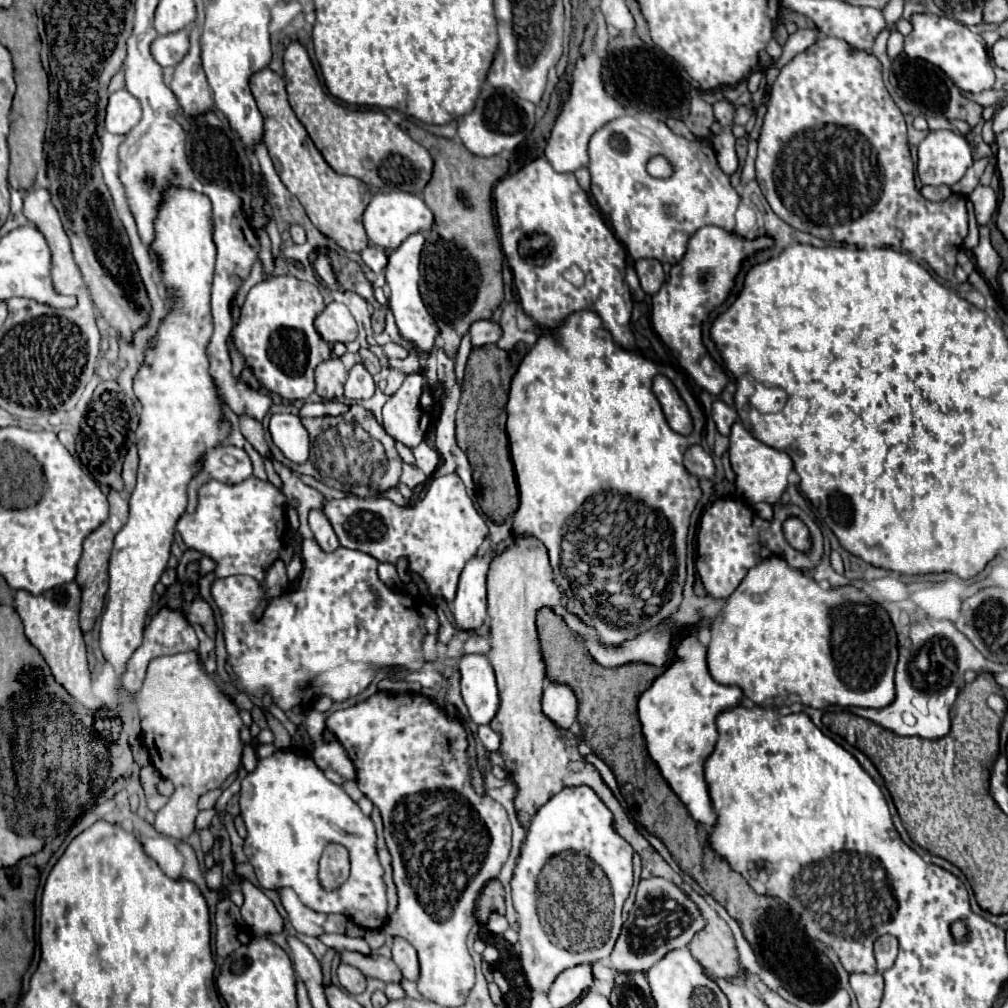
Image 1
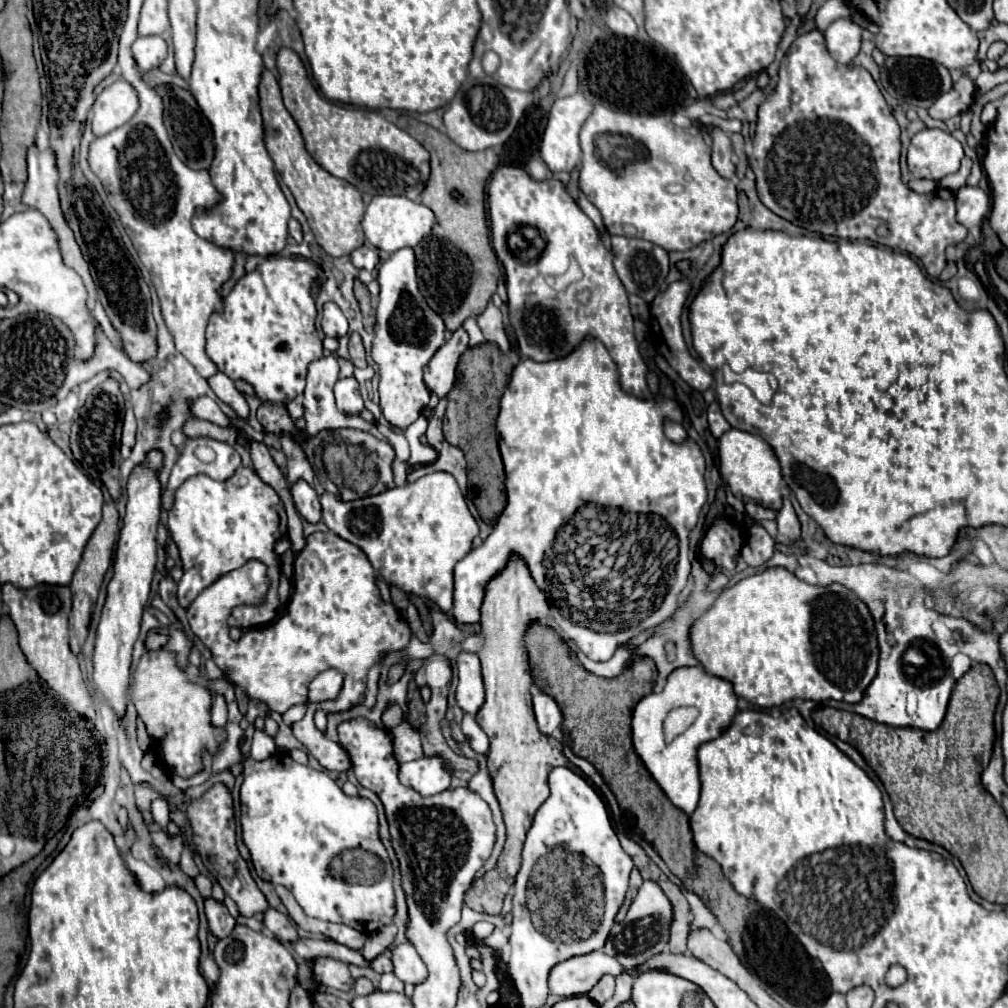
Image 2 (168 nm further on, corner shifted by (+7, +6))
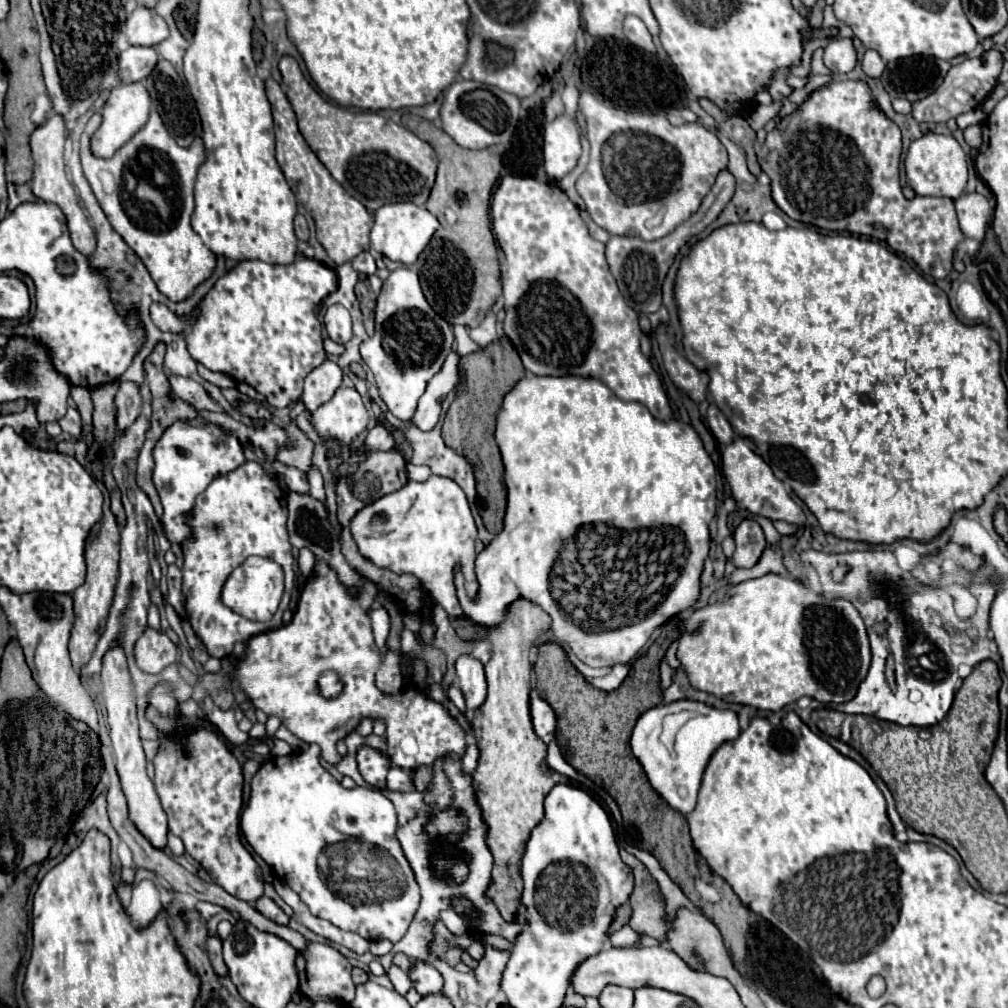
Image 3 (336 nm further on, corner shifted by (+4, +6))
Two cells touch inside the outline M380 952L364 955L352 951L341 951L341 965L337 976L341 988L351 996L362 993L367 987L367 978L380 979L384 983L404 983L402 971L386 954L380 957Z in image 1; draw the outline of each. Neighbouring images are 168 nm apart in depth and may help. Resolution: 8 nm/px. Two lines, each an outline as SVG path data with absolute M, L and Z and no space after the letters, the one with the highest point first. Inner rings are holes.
M341 951L341 962L352 965L360 969L366 978L372 977L380 979L384 983L404 983L402 971L398 965L386 954L386 957L380 957L380 952L364 955L352 951Z
M341 962L341 965L339 965L337 969L337 976L341 988L348 994L351 994L352 997L366 990L366 976L362 974L360 969L356 969L356 967L352 967L352 965Z

